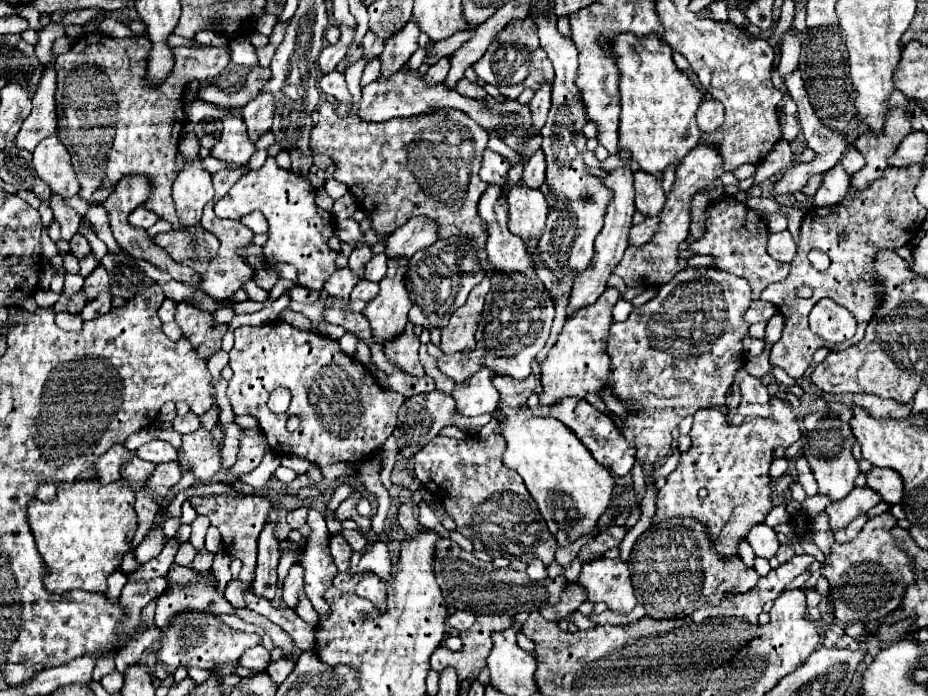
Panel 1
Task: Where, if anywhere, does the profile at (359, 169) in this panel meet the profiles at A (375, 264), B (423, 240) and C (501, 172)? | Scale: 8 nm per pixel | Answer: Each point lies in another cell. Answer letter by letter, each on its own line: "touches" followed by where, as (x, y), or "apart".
A: apart
B: touches (419, 215)
C: touches (480, 168)

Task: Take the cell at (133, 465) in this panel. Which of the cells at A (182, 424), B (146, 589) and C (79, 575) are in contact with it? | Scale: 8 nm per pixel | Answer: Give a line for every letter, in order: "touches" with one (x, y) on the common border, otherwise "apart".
A: apart
B: apart
C: touches (128, 483)

